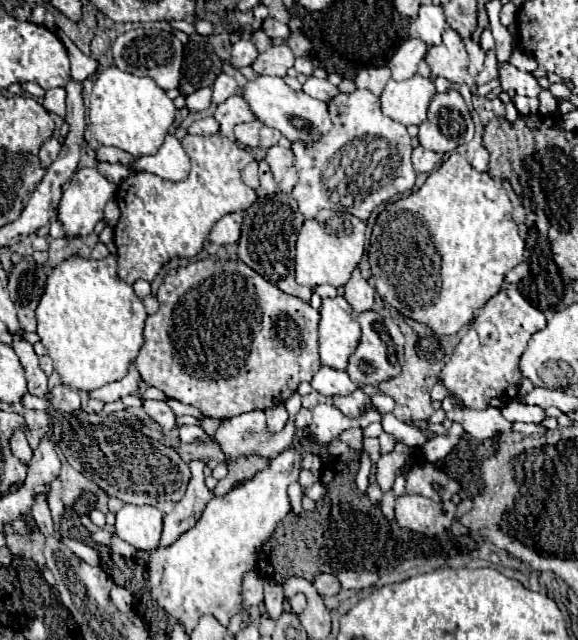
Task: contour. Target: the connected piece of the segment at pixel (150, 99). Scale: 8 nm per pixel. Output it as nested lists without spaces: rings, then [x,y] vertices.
[[[110,66],[102,70],[94,82],[94,90],[90,94],[90,128],[94,138],[104,146],[114,146],[134,156],[154,154],[162,146],[174,116],[174,102],[150,78],[138,78],[130,72],[122,72],[116,66]]]

